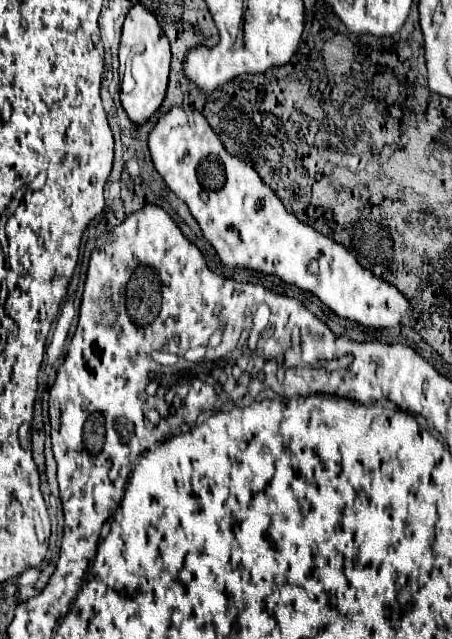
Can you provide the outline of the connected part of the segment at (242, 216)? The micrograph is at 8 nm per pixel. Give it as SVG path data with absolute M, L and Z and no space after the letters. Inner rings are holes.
M176 104L160 114L148 134L148 148L154 168L170 190L188 204L206 240L226 266L276 274L284 282L316 294L338 316L364 326L398 326L410 318L410 302L392 284L362 268L342 244L290 214L252 164L226 152L200 112Z

